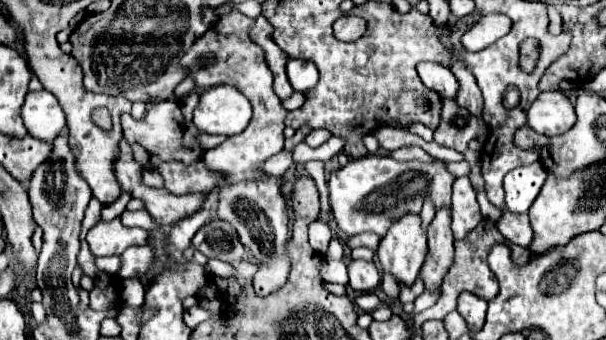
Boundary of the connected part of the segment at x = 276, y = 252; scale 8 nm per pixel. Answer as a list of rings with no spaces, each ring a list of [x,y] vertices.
[[[266,177],[260,181],[242,181],[232,187],[222,189],[218,203],[218,219],[230,221],[238,231],[242,245],[256,259],[258,271],[252,279],[252,287],[258,297],[270,295],[282,285],[286,285],[290,275],[290,255],[288,255],[288,211],[286,201],[280,193],[280,177]]]

